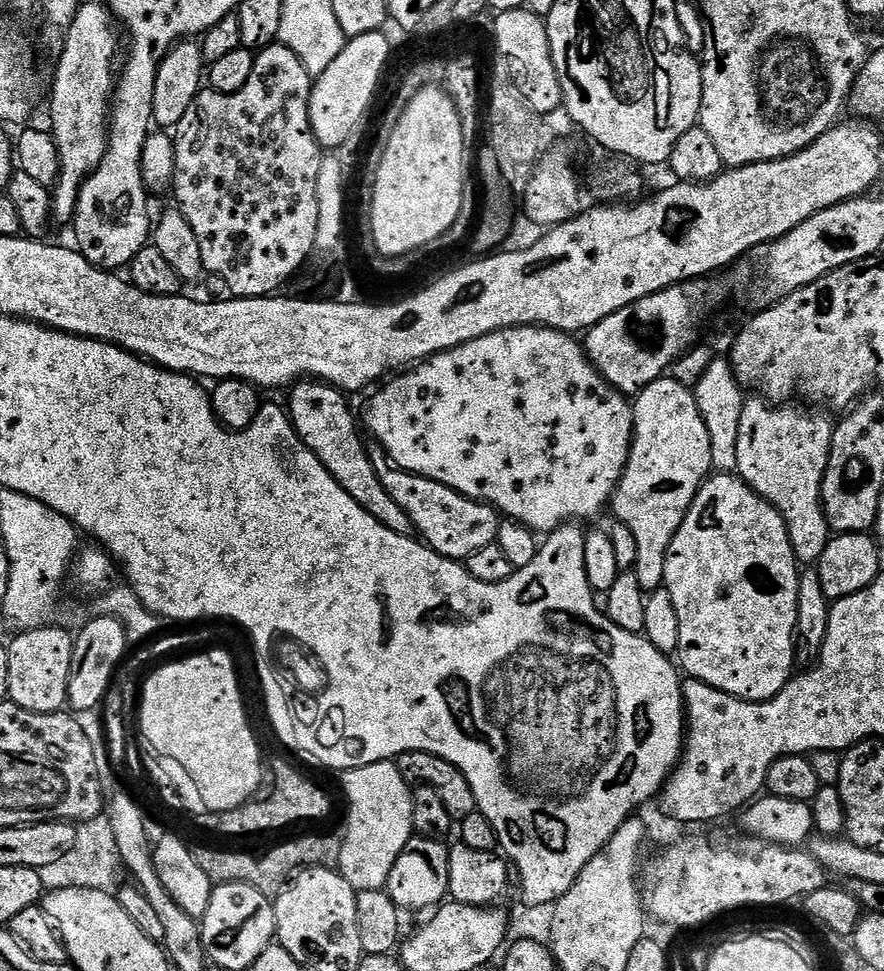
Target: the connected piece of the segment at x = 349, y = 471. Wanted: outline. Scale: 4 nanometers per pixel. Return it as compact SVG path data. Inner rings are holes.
M314 379L297 383L288 394L286 411L296 435L314 453L318 462L326 466L334 482L338 482L338 486L342 486L342 490L346 490L346 494L350 494L350 498L354 498L354 502L358 502L358 506L366 510L366 514L377 518L387 529L403 536L411 535L414 529L409 515L380 485L369 449L364 449L364 440L356 429L356 420L352 417L351 406L348 405L349 397L339 388Z

